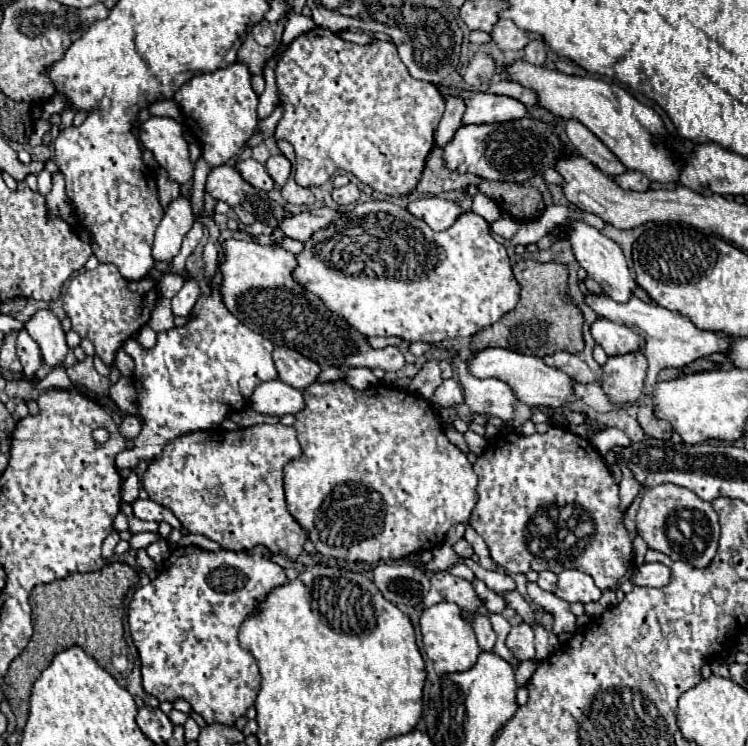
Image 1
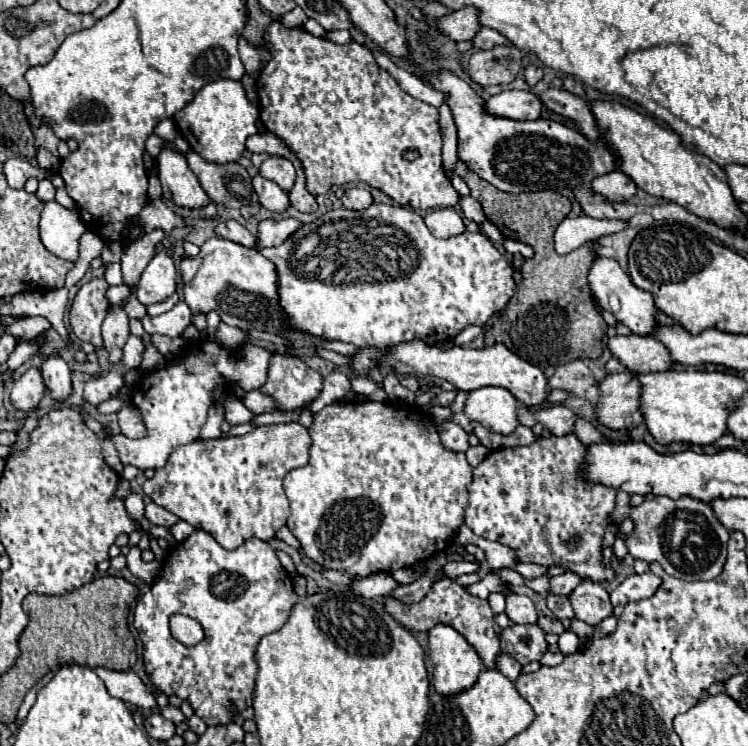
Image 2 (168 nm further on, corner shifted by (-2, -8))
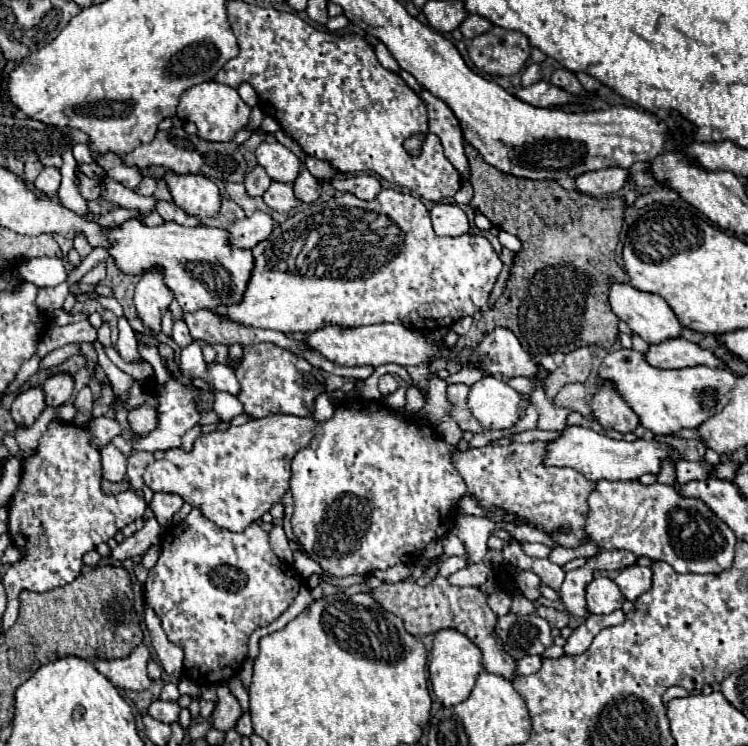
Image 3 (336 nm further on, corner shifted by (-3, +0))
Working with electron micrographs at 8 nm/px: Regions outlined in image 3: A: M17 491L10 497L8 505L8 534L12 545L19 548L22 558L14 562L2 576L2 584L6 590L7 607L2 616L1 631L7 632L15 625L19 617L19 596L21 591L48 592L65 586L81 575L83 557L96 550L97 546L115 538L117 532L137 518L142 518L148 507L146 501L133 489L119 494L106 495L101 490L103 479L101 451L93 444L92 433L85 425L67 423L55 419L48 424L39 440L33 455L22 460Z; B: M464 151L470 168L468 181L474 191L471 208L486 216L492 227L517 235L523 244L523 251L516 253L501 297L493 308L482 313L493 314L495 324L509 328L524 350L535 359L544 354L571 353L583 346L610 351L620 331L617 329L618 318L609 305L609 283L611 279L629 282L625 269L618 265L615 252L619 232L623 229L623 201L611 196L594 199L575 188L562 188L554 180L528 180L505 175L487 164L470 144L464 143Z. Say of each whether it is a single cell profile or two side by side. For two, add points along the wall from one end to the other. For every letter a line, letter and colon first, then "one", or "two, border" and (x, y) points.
A: one
B: one

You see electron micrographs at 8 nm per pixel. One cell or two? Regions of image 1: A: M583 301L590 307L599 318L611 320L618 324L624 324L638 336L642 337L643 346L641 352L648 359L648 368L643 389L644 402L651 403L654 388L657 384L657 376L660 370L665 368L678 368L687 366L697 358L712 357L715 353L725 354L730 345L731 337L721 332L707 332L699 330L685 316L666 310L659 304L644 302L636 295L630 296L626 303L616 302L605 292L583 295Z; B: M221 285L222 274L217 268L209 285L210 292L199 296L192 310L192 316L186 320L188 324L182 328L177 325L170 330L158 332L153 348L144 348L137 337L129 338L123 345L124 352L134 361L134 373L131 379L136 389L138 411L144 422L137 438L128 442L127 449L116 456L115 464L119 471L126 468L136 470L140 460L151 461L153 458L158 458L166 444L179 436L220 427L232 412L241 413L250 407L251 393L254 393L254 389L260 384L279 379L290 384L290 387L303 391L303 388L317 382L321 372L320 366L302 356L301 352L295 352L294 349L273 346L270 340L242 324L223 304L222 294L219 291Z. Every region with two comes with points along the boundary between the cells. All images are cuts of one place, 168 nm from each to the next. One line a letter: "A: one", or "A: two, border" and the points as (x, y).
A: one
B: two, border (275, 347), (271, 358), (277, 370), (278, 378)

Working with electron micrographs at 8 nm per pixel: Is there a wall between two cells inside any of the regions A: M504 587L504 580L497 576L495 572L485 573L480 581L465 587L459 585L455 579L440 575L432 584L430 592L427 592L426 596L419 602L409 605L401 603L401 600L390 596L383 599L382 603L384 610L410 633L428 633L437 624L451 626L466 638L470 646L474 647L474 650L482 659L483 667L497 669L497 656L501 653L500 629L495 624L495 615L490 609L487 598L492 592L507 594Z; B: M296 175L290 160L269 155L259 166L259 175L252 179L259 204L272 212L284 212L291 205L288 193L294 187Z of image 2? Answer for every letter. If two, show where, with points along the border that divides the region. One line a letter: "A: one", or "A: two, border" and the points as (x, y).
A: two, border (465, 587), (473, 595), (486, 599)
B: two, border (259, 175), (277, 183), (287, 193)

